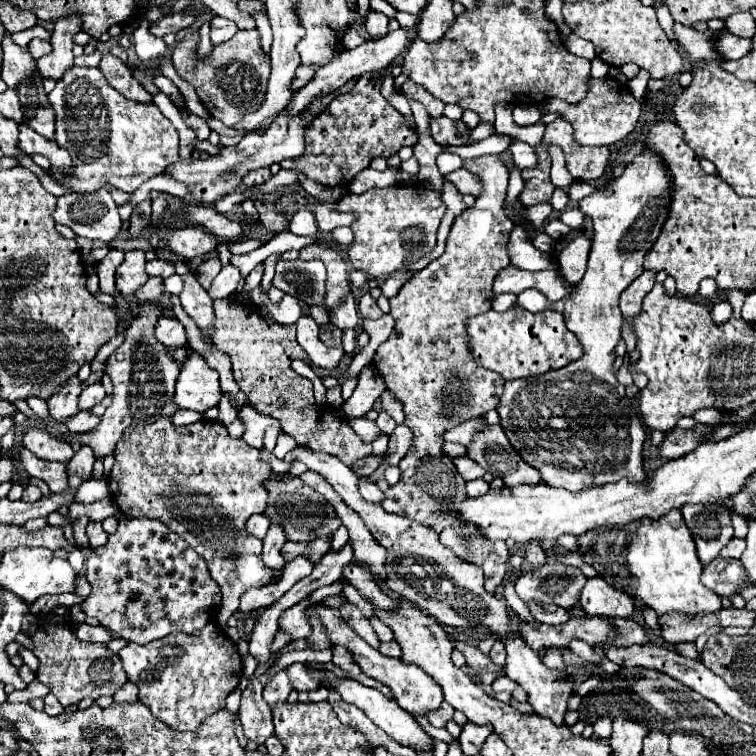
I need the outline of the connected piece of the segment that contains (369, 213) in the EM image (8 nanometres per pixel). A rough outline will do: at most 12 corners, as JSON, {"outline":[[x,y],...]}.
{"outline":[[425,186],[345,194],[353,266],[373,278],[437,243],[445,204]]}

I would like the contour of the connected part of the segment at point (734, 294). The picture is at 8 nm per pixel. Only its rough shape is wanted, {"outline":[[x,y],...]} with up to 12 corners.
{"outline":[[718,287],[718,294],[728,297],[733,317],[741,318],[745,293],[740,290],[725,291]]}

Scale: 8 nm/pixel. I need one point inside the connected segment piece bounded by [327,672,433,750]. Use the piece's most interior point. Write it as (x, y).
(399, 724)

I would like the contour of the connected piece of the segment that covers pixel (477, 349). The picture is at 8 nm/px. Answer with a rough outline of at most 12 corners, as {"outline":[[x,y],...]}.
{"outline":[[517,304],[469,318],[475,362],[505,380],[581,358],[563,314]]}

